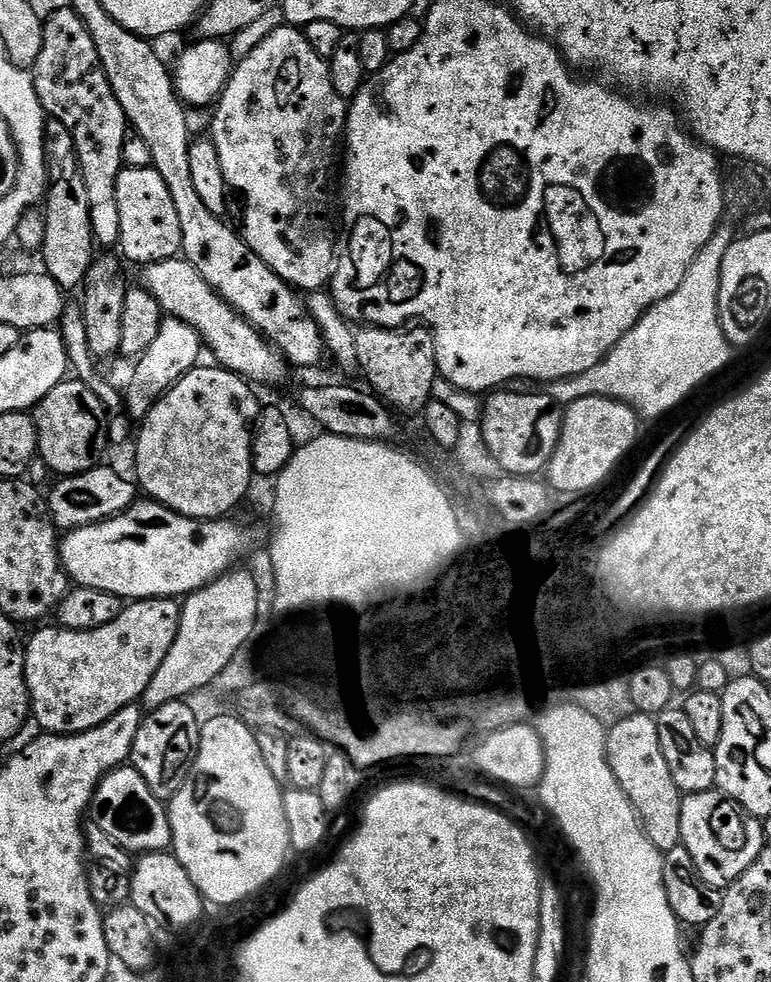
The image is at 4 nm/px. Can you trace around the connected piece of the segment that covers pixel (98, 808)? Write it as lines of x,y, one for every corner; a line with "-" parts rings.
121,766
112,769
96,787
96,799
92,802
91,811
96,812
94,823
102,829
118,846
131,854
147,854
149,852
162,852
171,849
172,827
165,801
160,800
146,786
146,778
138,774
138,770
131,766

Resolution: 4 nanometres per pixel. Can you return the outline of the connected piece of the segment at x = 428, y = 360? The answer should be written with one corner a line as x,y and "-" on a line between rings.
361,327
356,332
356,363
368,379
367,387
397,413
423,413
428,401
433,399
432,392
438,379
436,340
427,327

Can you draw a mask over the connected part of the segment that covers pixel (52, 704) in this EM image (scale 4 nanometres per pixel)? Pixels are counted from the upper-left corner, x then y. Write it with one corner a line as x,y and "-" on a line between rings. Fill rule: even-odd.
172,598
137,600
121,607
118,618
106,626
85,632
44,628
27,641
24,649
24,680
28,683
30,712
48,734
85,732
106,722
118,710
137,703
143,697
150,678
158,674
158,666
170,654
174,638
178,638
181,605

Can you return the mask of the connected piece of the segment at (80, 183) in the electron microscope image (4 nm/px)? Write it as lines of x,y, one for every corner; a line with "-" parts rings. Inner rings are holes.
79,176
60,178
51,183
45,205
46,238
40,251
45,275
54,278
57,285
65,290
81,287
88,276
89,268
95,259
96,243
92,238
89,202
85,182

